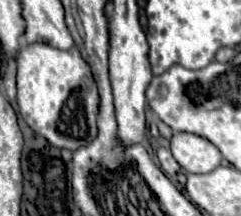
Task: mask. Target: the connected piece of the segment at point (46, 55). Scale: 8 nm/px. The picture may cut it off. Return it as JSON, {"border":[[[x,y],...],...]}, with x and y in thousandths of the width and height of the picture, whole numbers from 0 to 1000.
{"border":[[[120,204],[71,259],[71,481],[95,556],[212,676],[328,694],[378,667],[402,602],[411,417],[378,306],[336,269],[328,222],[245,231],[195,204]]]}

